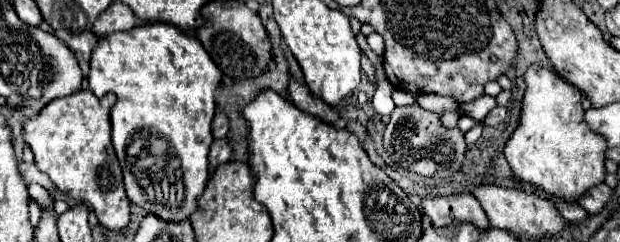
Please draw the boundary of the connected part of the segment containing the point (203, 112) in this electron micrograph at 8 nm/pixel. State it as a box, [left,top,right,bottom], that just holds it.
[88,23,222,221]

